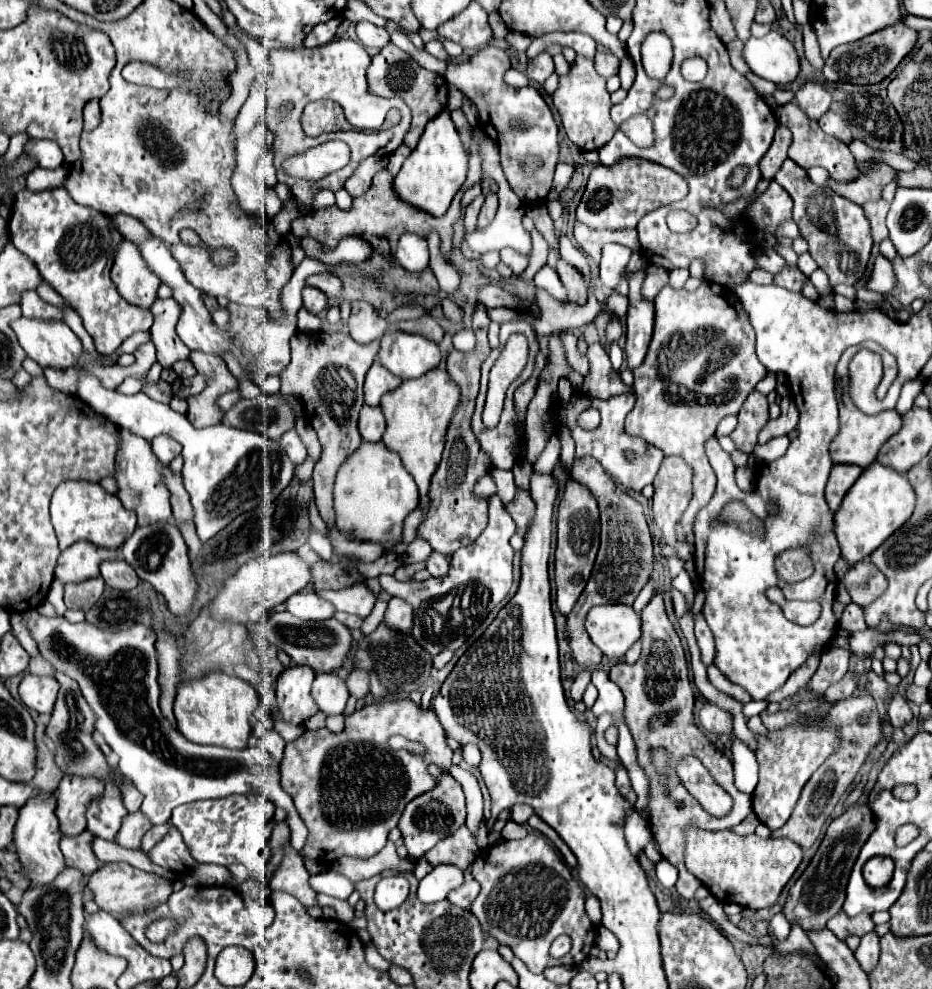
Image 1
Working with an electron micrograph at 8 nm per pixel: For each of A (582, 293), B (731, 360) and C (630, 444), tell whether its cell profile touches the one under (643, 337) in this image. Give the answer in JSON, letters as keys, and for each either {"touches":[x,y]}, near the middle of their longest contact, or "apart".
{"A":"apart","B":{"touches":[651,336]},"C":"apart"}

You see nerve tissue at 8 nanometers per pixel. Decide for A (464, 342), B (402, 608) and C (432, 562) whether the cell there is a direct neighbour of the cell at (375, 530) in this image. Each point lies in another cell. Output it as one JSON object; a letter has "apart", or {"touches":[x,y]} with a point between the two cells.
{"A":"apart","B":"apart","C":"apart"}

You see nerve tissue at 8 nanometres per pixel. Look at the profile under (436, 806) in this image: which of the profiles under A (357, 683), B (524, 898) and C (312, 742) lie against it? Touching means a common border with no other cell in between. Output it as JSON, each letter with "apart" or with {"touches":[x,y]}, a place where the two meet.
{"A":"apart","B":"apart","C":{"touches":[417,796]}}

